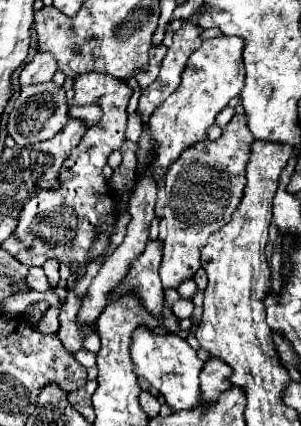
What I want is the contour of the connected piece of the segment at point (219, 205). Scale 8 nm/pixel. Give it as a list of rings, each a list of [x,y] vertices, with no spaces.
[[[235,114],[219,140],[203,140],[197,146],[187,148],[167,172],[167,238],[163,242],[163,260],[159,268],[163,288],[177,288],[201,268],[201,250],[207,244],[207,238],[231,218],[241,202],[251,142],[253,138],[247,130],[247,116]]]

